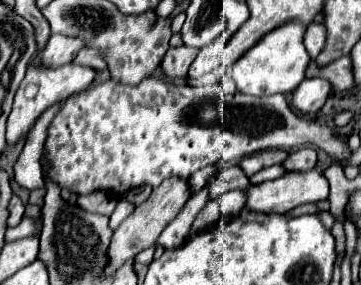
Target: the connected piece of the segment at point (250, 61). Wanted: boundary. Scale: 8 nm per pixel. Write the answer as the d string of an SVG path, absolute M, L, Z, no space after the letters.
M293 19L269 31L265 37L261 37L261 41L255 43L245 55L241 55L237 63L231 67L231 75L237 89L245 95L257 95L257 97L275 95L275 93L291 93L305 79L305 71L311 61L303 45L305 29L307 27L301 21Z

